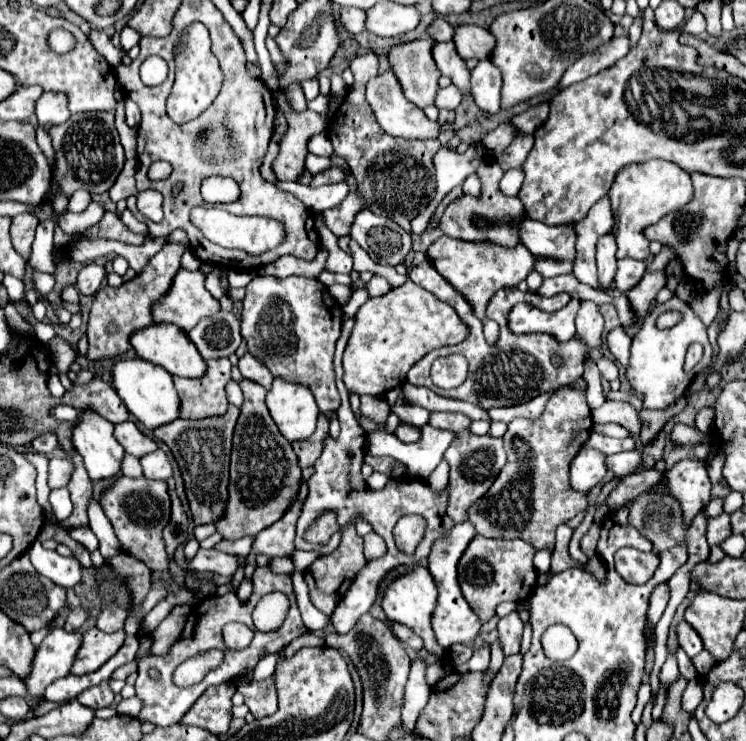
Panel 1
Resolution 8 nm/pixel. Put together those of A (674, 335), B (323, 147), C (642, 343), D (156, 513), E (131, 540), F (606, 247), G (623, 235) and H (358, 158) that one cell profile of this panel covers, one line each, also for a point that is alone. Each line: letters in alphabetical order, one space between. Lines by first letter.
A C
B
D E
F
G
H

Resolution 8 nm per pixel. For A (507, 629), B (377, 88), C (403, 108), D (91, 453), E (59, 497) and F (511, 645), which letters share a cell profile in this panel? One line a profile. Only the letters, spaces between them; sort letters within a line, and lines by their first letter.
A F
B C
D
E

